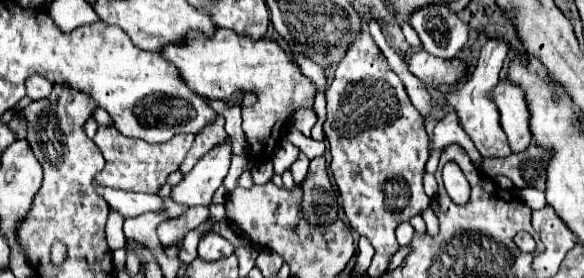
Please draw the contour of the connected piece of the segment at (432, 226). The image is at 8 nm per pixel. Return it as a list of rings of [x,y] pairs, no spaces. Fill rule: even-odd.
[[[428,207],[424,213],[422,213],[422,218],[426,224],[426,232],[430,233],[430,235],[436,235],[436,231],[439,231],[439,222],[430,207]]]

